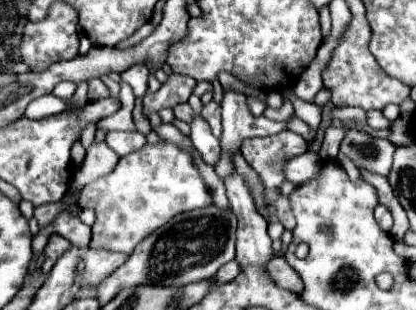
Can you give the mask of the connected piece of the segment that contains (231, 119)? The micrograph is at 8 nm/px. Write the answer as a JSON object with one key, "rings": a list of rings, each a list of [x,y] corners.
{"rings":[[[224,91],[222,97],[222,159],[220,165],[216,165],[216,173],[220,177],[226,177],[226,173],[234,171],[234,165],[230,165],[230,149],[240,149],[240,143],[248,137],[266,137],[280,133],[286,123],[276,123],[266,117],[254,117],[246,105],[246,97],[242,93]]]}

